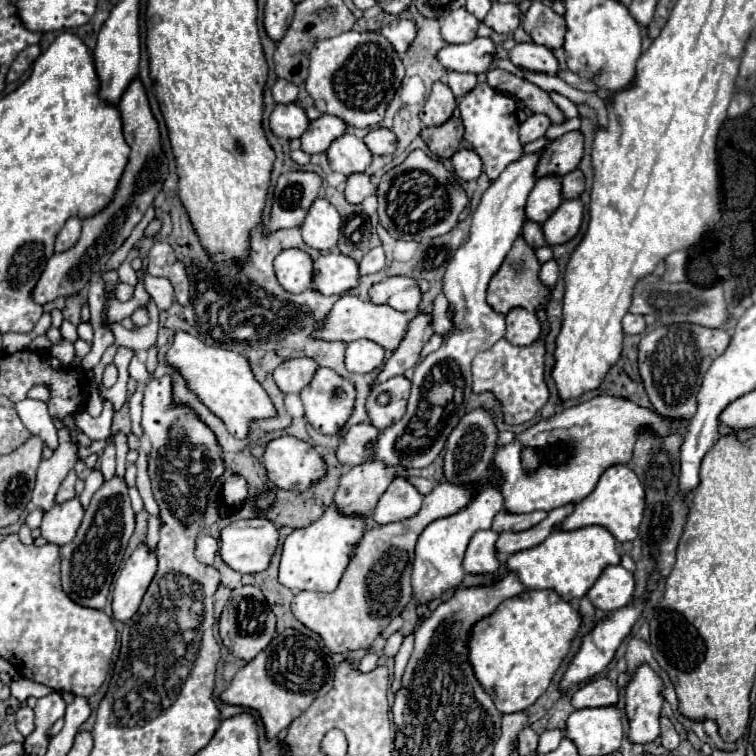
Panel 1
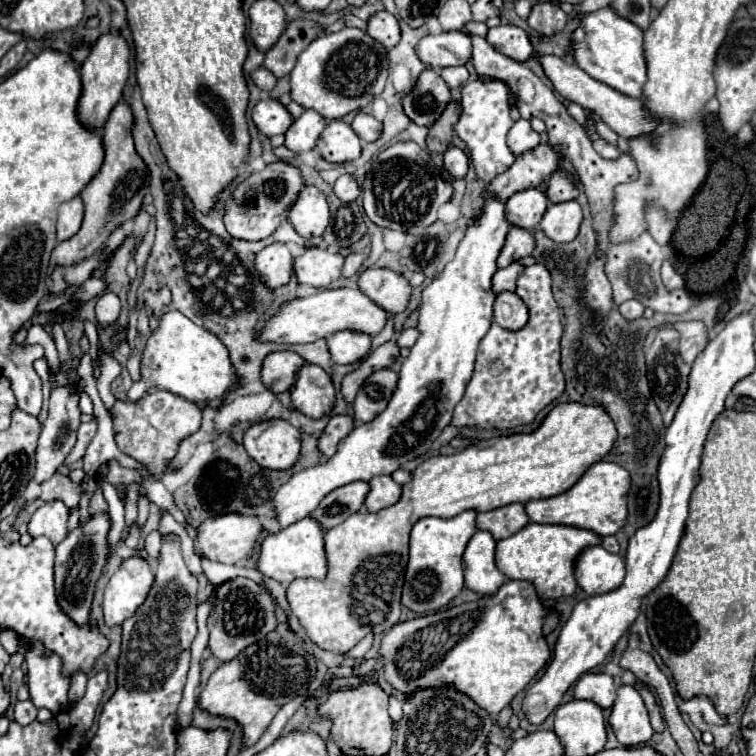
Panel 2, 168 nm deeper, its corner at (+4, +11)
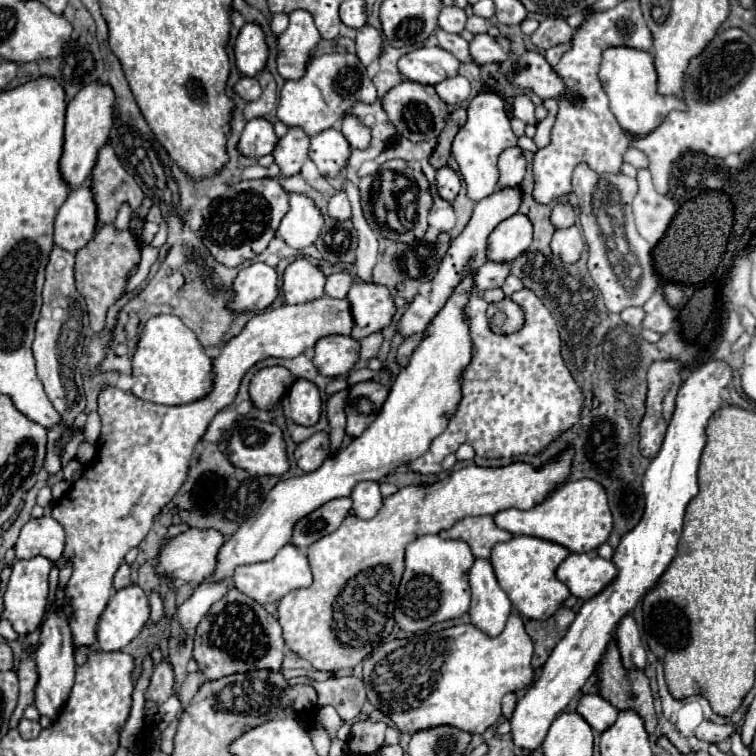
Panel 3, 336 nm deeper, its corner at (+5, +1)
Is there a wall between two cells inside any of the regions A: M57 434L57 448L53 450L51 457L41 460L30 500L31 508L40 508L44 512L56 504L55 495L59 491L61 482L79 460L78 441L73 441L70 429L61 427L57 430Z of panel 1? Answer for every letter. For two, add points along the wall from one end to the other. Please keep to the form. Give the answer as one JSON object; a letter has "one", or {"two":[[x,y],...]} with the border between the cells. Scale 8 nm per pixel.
{"A":"one"}

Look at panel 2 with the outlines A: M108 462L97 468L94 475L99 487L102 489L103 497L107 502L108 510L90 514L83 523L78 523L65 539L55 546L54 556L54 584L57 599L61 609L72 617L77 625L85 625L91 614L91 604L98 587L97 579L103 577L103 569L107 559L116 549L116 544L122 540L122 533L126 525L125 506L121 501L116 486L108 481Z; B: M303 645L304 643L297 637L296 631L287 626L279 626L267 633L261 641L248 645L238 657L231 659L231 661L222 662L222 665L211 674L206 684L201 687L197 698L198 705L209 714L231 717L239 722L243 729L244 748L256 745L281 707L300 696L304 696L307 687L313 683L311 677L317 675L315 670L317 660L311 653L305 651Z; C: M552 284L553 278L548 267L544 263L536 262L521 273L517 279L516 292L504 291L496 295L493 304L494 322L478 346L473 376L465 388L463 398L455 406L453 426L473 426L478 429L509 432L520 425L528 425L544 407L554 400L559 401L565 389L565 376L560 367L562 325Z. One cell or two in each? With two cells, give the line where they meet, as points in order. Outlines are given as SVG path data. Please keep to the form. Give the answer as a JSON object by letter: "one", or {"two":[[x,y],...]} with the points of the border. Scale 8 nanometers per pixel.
{"A":{"two":[[108,510],[108,517],[111,523],[107,533],[107,540],[111,552]]},"B":"one","C":{"two":[[516,291],[527,307],[527,322],[517,330],[503,328],[494,322]]}}

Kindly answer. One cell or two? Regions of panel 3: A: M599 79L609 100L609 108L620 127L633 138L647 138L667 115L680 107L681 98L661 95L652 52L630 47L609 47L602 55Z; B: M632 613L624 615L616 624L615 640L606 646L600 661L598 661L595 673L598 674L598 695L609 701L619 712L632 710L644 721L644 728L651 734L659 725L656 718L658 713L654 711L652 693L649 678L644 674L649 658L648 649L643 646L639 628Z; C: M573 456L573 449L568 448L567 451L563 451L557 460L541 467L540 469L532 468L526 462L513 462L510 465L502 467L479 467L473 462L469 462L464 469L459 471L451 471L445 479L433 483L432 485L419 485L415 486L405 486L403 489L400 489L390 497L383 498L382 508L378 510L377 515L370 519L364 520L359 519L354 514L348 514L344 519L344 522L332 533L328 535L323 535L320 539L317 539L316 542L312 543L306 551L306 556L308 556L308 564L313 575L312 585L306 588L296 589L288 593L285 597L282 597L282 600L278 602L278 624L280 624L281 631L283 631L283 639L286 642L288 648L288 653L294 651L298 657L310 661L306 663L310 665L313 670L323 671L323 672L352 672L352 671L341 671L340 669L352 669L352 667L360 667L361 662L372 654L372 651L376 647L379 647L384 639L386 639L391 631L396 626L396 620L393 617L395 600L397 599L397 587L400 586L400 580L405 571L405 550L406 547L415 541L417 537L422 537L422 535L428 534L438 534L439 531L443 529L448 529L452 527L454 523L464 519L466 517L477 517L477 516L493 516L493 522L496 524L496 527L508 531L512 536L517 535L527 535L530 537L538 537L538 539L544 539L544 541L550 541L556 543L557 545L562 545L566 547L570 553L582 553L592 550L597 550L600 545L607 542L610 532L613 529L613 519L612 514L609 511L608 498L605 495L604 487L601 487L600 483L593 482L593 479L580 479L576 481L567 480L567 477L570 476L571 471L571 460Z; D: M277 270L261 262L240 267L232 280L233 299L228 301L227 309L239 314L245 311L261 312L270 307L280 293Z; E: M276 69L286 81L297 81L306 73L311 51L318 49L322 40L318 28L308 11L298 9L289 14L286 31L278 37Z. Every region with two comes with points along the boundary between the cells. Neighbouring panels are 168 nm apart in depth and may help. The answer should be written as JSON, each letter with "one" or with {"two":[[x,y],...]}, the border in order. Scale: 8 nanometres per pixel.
{"A":"one","B":{"two":[[615,640],[621,662],[628,668],[643,670]]},"C":{"two":[[567,481],[556,486],[541,500],[527,509],[506,508],[498,510],[493,516]]},"D":"one","E":"one"}

